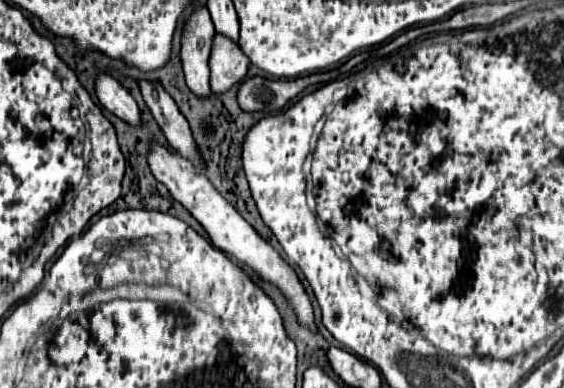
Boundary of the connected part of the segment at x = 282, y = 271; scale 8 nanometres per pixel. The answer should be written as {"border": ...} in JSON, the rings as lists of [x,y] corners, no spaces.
{"border":[[[155,145],[149,153],[149,167],[155,175],[157,181],[161,181],[169,193],[173,195],[175,201],[179,201],[201,225],[203,229],[207,231],[209,239],[213,241],[213,245],[229,255],[233,255],[237,261],[245,263],[247,267],[253,269],[253,273],[261,279],[261,281],[269,281],[271,285],[275,285],[287,299],[287,303],[293,307],[295,315],[297,315],[297,321],[299,325],[303,325],[305,329],[317,333],[317,325],[313,321],[313,307],[311,307],[311,301],[299,281],[299,277],[295,275],[295,271],[281,259],[281,255],[237,213],[237,209],[227,203],[219,193],[217,189],[211,185],[211,181],[199,173],[197,169],[193,169],[193,165],[183,159],[181,155],[177,153],[171,153],[167,151],[165,147],[159,147]]]}

